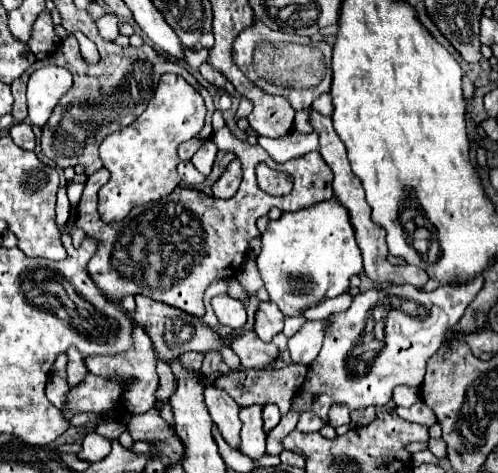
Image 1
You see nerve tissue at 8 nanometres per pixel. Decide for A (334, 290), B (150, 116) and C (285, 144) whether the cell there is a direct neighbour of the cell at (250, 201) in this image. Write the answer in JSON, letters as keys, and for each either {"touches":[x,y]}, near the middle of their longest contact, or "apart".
{"A":{"touches":[308,206]},"B":{"touches":[131,211]},"C":{"touches":[286,160]}}

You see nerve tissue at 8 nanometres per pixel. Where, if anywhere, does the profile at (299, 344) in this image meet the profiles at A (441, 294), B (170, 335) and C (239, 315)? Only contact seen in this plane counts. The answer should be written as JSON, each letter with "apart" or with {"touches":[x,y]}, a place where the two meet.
{"A":{"touches":[323,341]},"B":"apart","C":"apart"}

